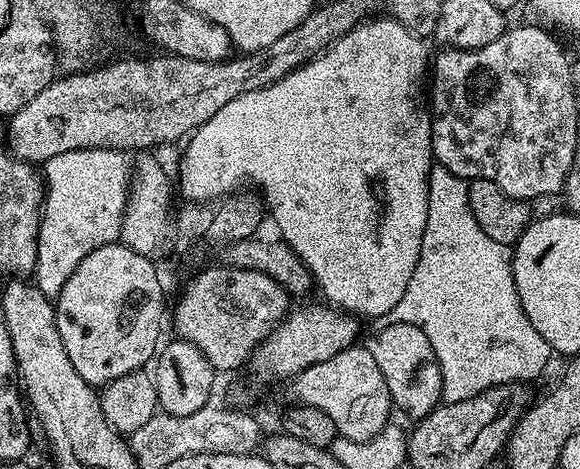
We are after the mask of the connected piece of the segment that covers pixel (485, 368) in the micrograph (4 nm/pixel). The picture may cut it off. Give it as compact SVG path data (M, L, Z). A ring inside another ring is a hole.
M437 164L430 167L428 220L424 224L420 260L416 272L412 272L412 280L408 280L404 296L400 296L400 304L392 308L388 318L390 322L411 322L428 336L443 377L443 403L468 400L505 382L529 383L529 378L538 378L545 372L552 359L548 340L544 340L544 336L532 328L532 320L524 316L514 283L511 247L492 240L492 236L487 236L480 224L476 224L476 216L472 216L468 204L467 179Z

